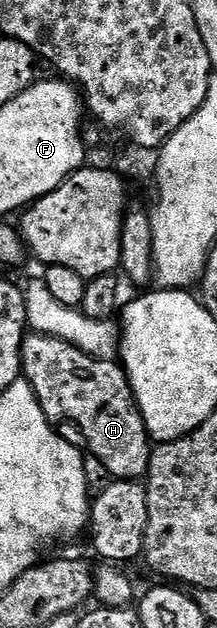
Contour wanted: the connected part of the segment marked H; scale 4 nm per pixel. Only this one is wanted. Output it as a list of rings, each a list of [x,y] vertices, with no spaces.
[[[30,333],[22,340],[22,375],[32,385],[47,419],[51,421],[71,419],[82,430],[82,439],[87,447],[85,450],[104,463],[111,480],[142,481],[150,474],[152,440],[146,431],[144,417],[140,413],[138,402],[134,400],[132,385],[121,362],[114,359],[94,359],[88,353],[56,337]]]

